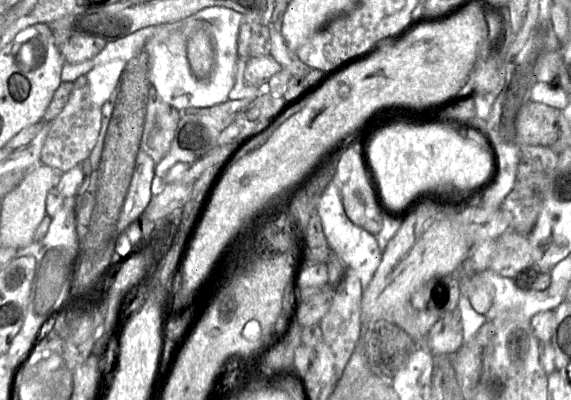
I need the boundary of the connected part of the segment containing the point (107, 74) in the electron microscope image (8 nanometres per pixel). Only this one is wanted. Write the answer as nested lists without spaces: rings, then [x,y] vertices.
[[[114,60],[96,66],[87,74],[92,102],[102,107],[116,89],[126,62]]]

